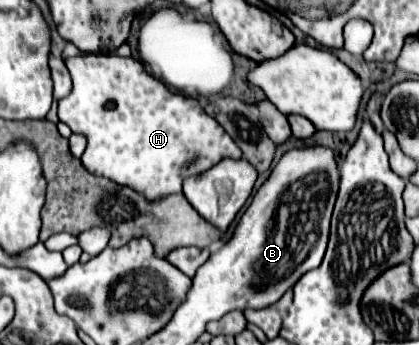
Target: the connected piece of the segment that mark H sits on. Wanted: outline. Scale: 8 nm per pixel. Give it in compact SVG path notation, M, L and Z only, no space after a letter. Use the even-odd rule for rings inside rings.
M81 54L67 58L65 66L73 78L73 90L69 96L59 100L59 120L65 122L75 134L87 138L87 148L81 162L87 170L91 170L91 174L111 178L111 182L119 182L121 186L131 186L131 190L143 194L143 198L159 202L159 198L167 198L167 194L179 194L181 182L187 176L205 172L223 158L241 158L239 146L219 126L219 122L215 122L215 118L205 114L197 98L171 92L163 82L147 74L141 62L121 58L117 54ZM107 102L115 102L115 108L109 110ZM191 158L195 158L195 164L187 170L185 162Z

